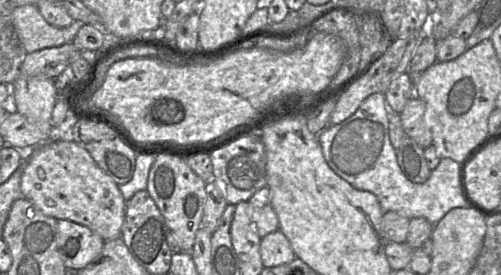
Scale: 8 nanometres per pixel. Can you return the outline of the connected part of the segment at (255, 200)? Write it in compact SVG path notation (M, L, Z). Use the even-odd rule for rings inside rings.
M268 186L256 191L248 202L251 205L251 220L259 237L263 238L279 229L279 219L272 206Z

